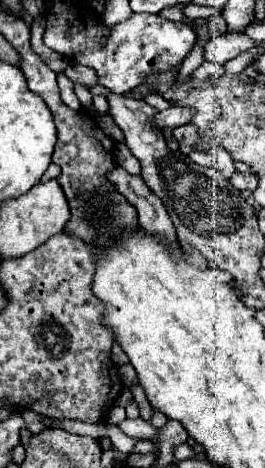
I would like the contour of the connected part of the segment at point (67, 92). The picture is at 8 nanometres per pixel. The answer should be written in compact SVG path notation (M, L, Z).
M58 75L58 87L60 87L60 95L62 95L62 101L70 107L70 109L74 109L74 111L80 111L82 109L82 105L80 105L80 101L78 101L78 97L76 97L76 93L74 93L74 83L66 77L66 75Z

